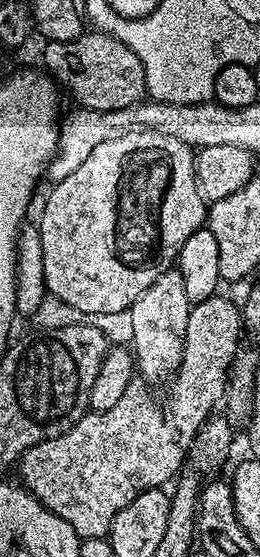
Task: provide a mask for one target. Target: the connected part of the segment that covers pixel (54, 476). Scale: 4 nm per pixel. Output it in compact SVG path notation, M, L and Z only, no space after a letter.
M215 294L191 307L182 365L169 381L170 389L162 404L150 393L151 385L136 378L128 382L124 395L108 410L87 411L80 422L73 424L64 434L32 446L17 461L16 469L22 475L22 487L27 488L45 508L52 510L52 514L64 518L64 522L68 522L68 526L72 526L74 533L82 540L109 537L116 514L120 514L132 498L149 488L162 488L166 483L169 485L183 471L190 444L206 417L215 411L214 403L227 395L230 369L234 367L234 358L240 352L238 339L244 333L244 316L239 305L237 308L222 295Z

